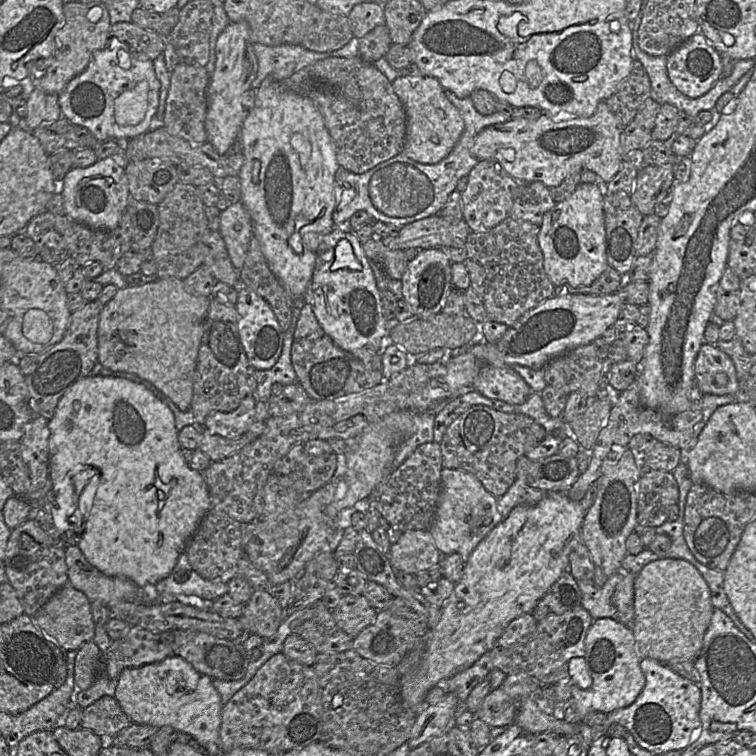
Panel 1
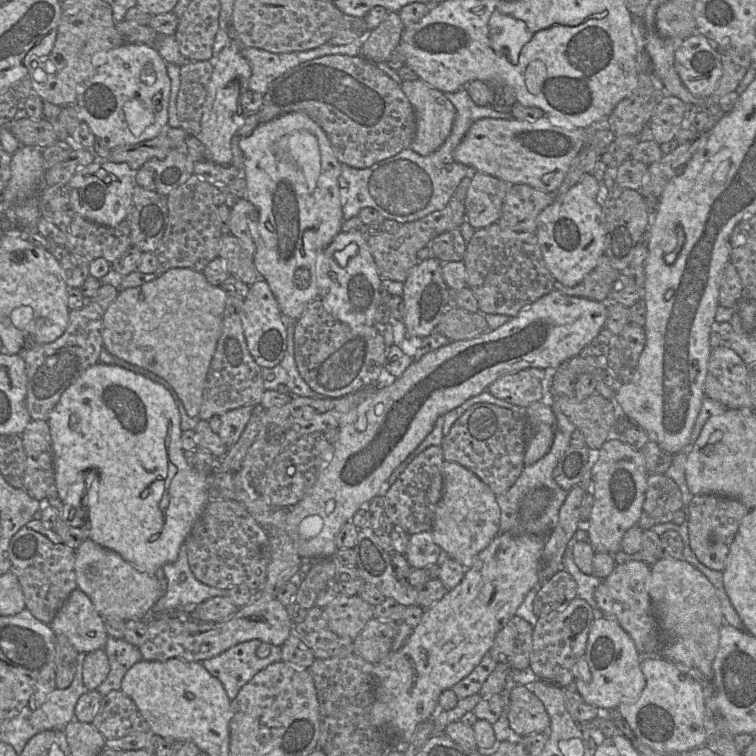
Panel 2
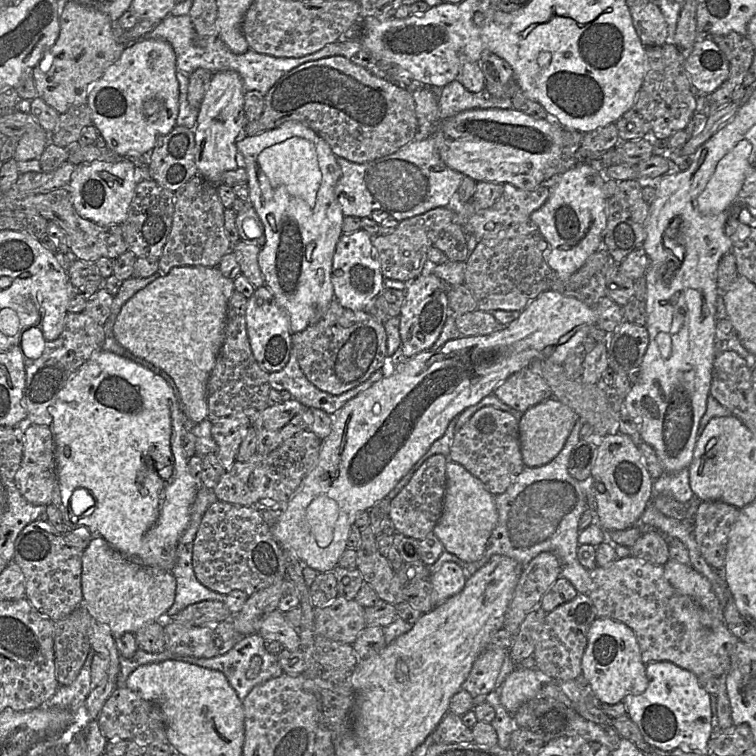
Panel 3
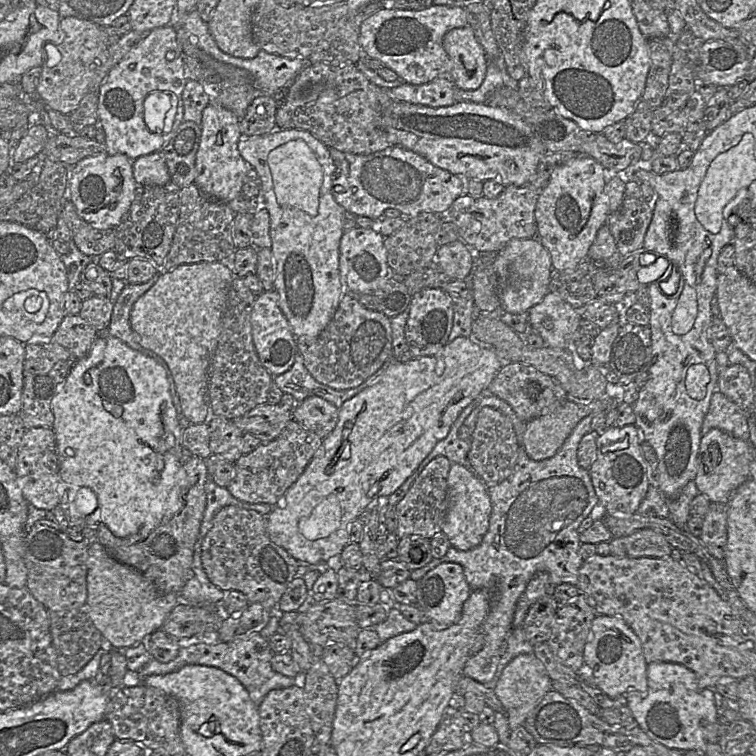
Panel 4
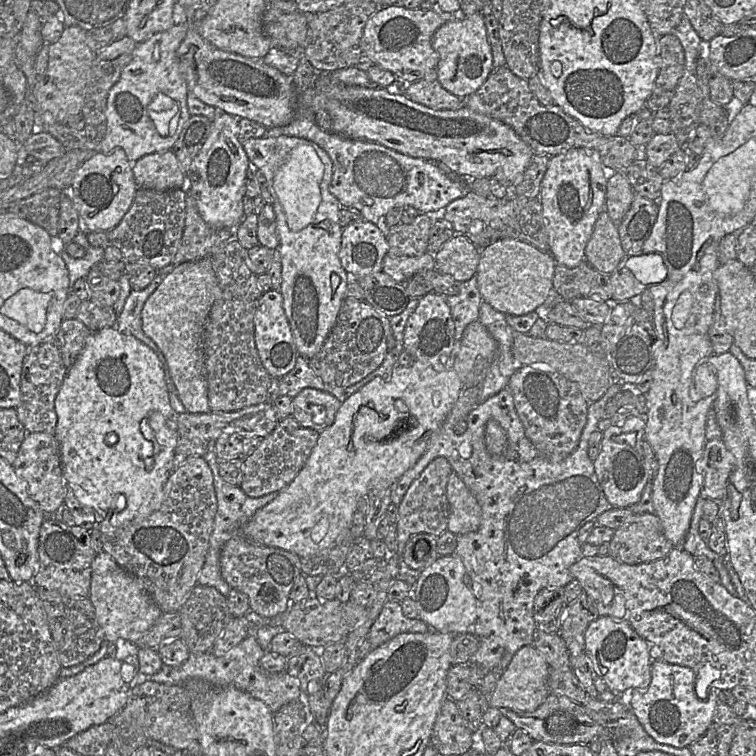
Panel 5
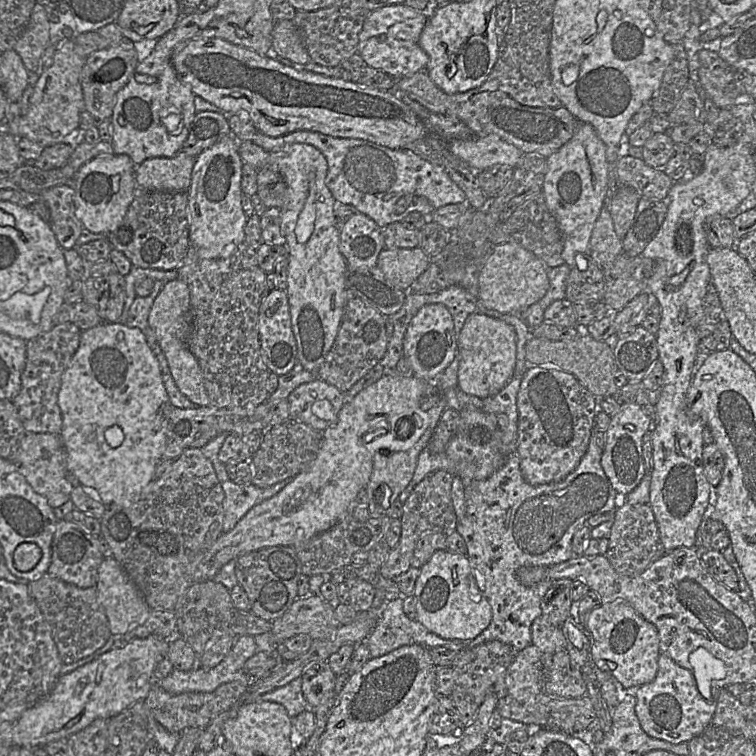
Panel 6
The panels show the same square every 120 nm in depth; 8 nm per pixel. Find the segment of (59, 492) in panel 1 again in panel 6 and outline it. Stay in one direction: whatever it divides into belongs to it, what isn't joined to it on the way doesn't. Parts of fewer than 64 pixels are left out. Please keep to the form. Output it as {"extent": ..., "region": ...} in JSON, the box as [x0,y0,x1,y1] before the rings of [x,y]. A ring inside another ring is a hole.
{"extent":[57,322,172,506],"region":[[[116,322],[101,323],[93,328],[82,331],[79,346],[68,367],[62,374],[57,403],[62,416],[62,426],[59,436],[66,452],[67,470],[78,479],[82,486],[95,489],[99,495],[98,501],[102,502],[105,506],[111,504],[130,505],[137,501],[142,490],[154,479],[155,468],[162,460],[162,455],[168,443],[167,426],[172,408],[162,381],[159,362],[147,344],[146,338],[141,330],[138,328],[129,328],[124,324]]]}

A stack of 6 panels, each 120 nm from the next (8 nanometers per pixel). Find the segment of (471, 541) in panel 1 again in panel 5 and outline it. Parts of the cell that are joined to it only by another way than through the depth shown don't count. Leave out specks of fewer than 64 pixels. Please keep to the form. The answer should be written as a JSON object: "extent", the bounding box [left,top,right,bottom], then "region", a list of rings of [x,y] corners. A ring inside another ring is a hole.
{"extent":[447,471,481,535],"region":[[[454,471],[449,477],[447,498],[450,506],[447,530],[455,535],[476,531],[480,525],[481,508],[476,498]]]}

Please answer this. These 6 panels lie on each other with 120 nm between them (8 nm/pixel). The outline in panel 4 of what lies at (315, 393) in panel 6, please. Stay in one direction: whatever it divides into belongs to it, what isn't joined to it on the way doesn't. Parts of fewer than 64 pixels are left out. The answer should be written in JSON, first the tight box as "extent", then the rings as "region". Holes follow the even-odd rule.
{"extent":[293,396,338,438],"region":[[[309,396],[298,402],[293,411],[293,419],[320,438],[326,438],[336,427],[338,411],[334,404],[319,396]]]}

